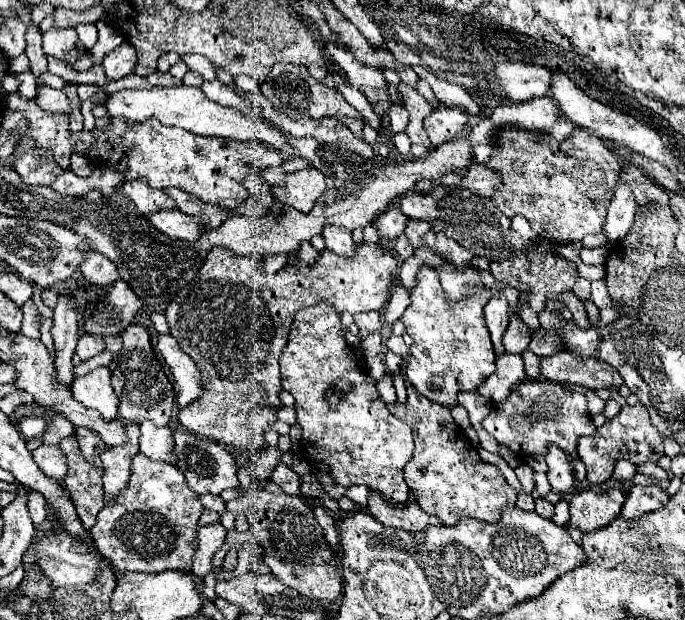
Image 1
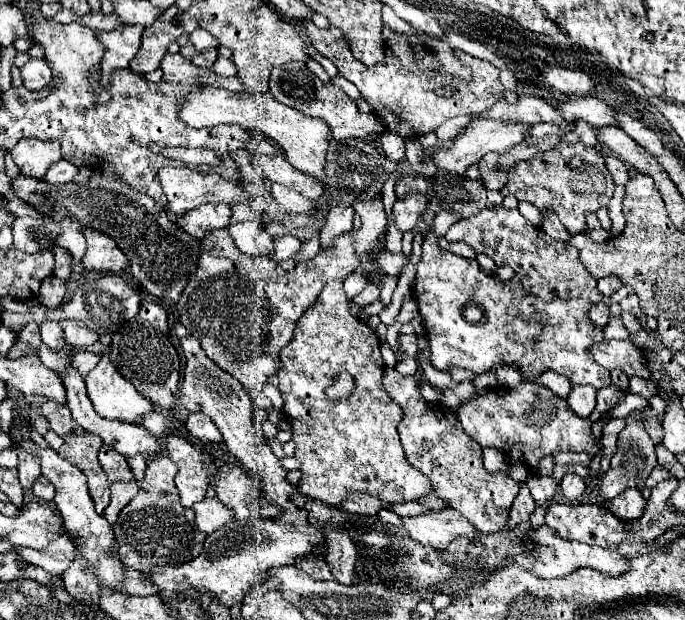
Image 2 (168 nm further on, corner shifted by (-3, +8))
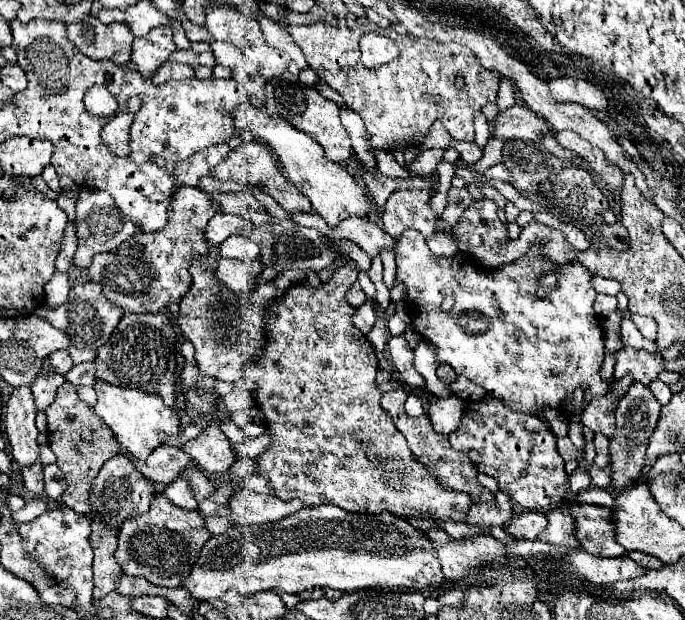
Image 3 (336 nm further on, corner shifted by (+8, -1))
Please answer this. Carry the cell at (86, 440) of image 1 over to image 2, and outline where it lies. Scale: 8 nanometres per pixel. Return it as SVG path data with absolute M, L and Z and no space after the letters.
M103 445L103 449L99 451L99 461L101 461L101 465L109 477L109 483L135 481L135 475L131 471L131 467L127 465L127 459L123 455L119 455L113 447Z

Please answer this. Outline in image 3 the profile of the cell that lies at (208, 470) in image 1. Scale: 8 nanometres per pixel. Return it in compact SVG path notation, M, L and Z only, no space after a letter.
M236 490L230 496L228 508L236 524L268 524L302 510L304 504L300 500L282 502L272 494L258 494L254 490Z

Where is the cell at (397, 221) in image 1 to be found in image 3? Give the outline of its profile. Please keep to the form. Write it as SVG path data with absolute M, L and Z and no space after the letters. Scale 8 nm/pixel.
M396 190L390 194L384 212L382 224L384 230L392 238L400 238L400 234L408 228L418 230L424 236L436 232L436 216L428 206L430 192L426 190Z

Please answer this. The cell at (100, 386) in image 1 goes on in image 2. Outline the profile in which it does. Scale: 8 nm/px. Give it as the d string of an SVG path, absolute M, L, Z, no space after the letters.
M103 355L101 361L97 363L95 369L91 369L87 375L85 375L85 383L87 383L87 393L89 393L89 399L93 401L95 409L99 415L103 415L105 419L117 419L117 421L125 421L125 423L141 423L143 421L143 415L151 413L155 407L153 403L143 397L131 381L127 381L125 377L119 375L119 371L111 365L109 357Z

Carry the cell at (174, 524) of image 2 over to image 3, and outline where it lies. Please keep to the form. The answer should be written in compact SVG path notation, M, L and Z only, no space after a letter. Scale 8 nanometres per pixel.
M156 492L152 496L152 506L146 514L136 514L136 518L126 518L122 522L116 560L120 562L122 572L128 576L142 576L150 584L176 588L190 574L208 538L210 532L206 532L204 520L198 510L190 512L184 508L176 508L162 492Z

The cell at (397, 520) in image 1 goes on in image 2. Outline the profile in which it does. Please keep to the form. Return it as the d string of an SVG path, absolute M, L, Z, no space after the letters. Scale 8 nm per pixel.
M455 509L433 511L429 515L417 515L417 517L407 517L407 519L403 517L401 521L409 537L421 541L423 545L431 545L437 551L447 549L447 545L457 537L475 541L481 535L481 531L477 531Z

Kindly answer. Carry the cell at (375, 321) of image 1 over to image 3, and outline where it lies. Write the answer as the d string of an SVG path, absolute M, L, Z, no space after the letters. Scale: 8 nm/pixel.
M356 282L350 290L348 290L348 302L356 308L356 306L360 306L360 304L364 304L366 302L366 296L364 296L364 290L362 290L362 286Z

